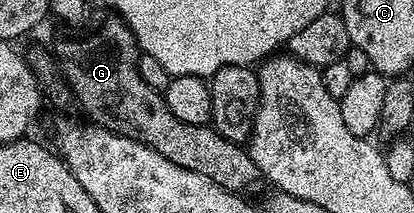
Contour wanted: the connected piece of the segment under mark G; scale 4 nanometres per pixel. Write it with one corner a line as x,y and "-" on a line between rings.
110,18
102,27
102,39
90,35
87,39
66,39
63,43
53,44
52,50
72,89
75,104
83,107
97,126
148,145
160,153
160,157
168,157
172,165
200,173
200,177
216,181
216,185
226,191
246,193
249,187
257,185
258,179
260,183
256,161
252,161
245,146
228,141
213,126
184,125
172,117
165,94
152,89
152,85
140,77
140,52
132,29
122,19

